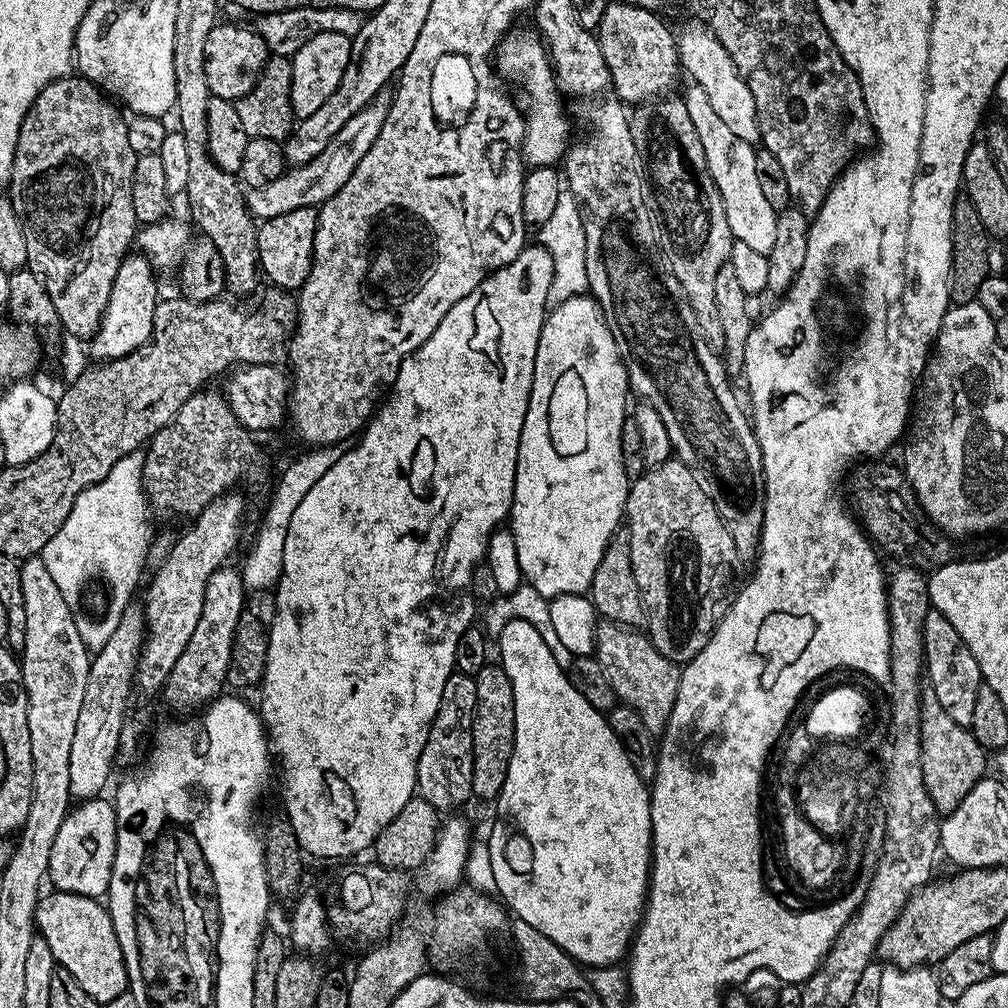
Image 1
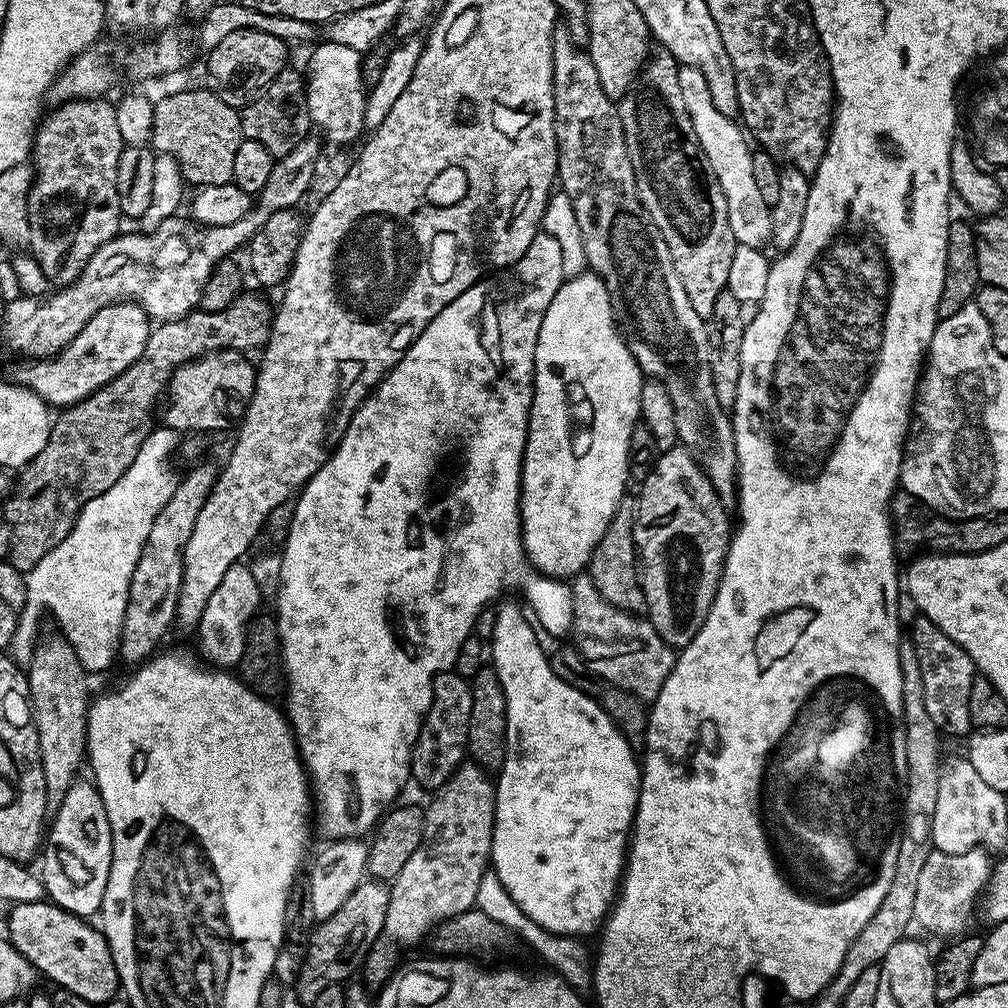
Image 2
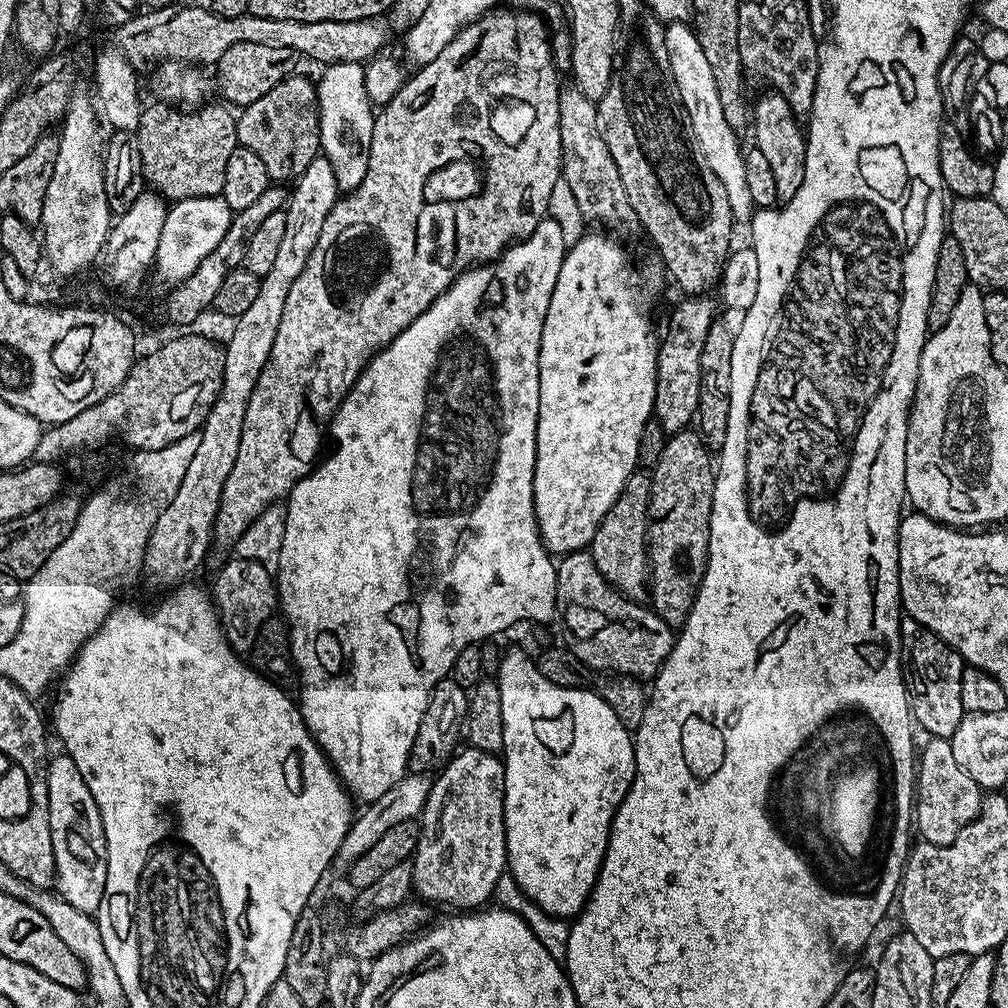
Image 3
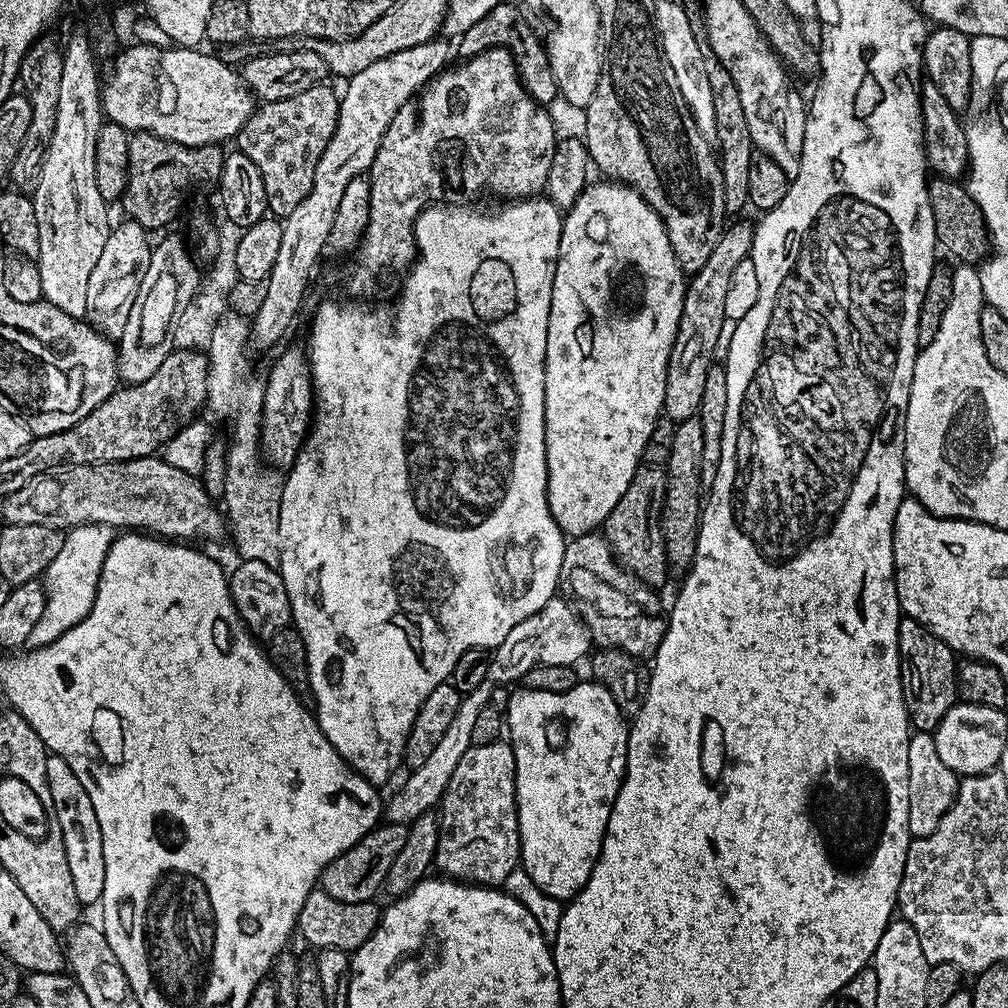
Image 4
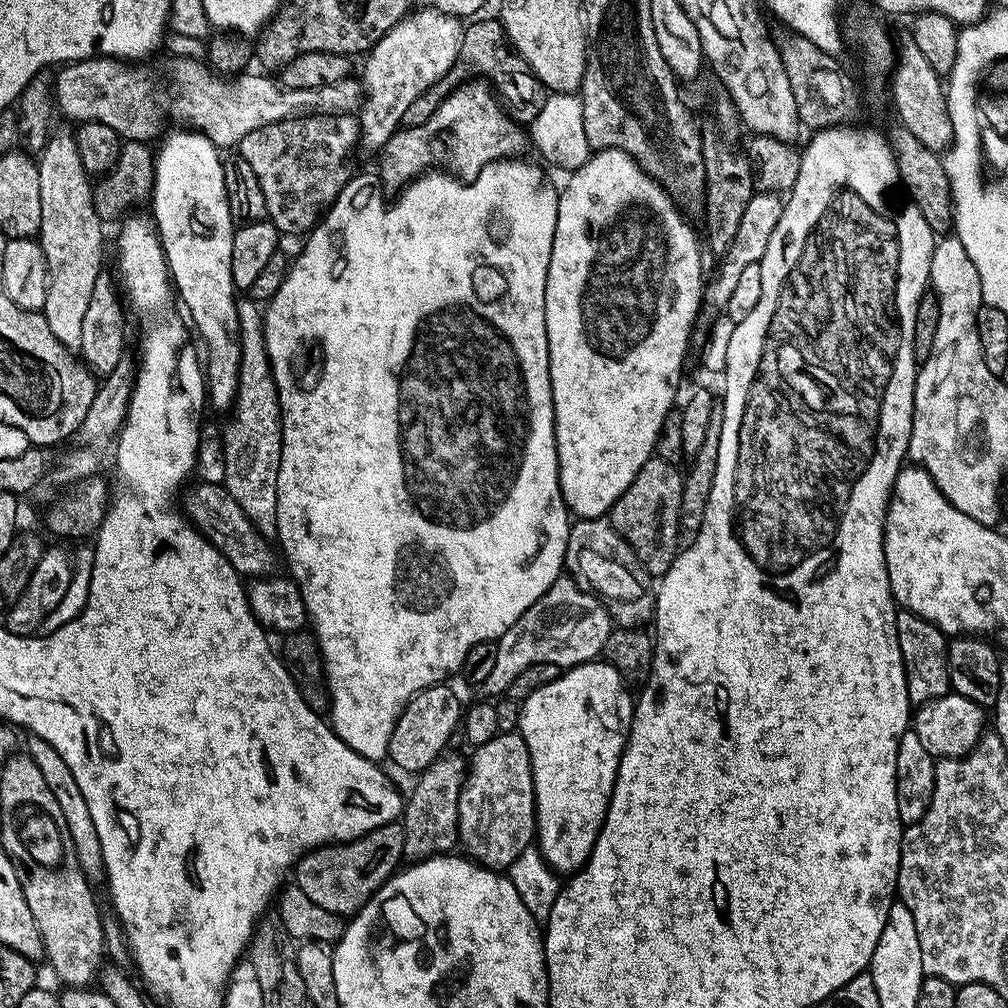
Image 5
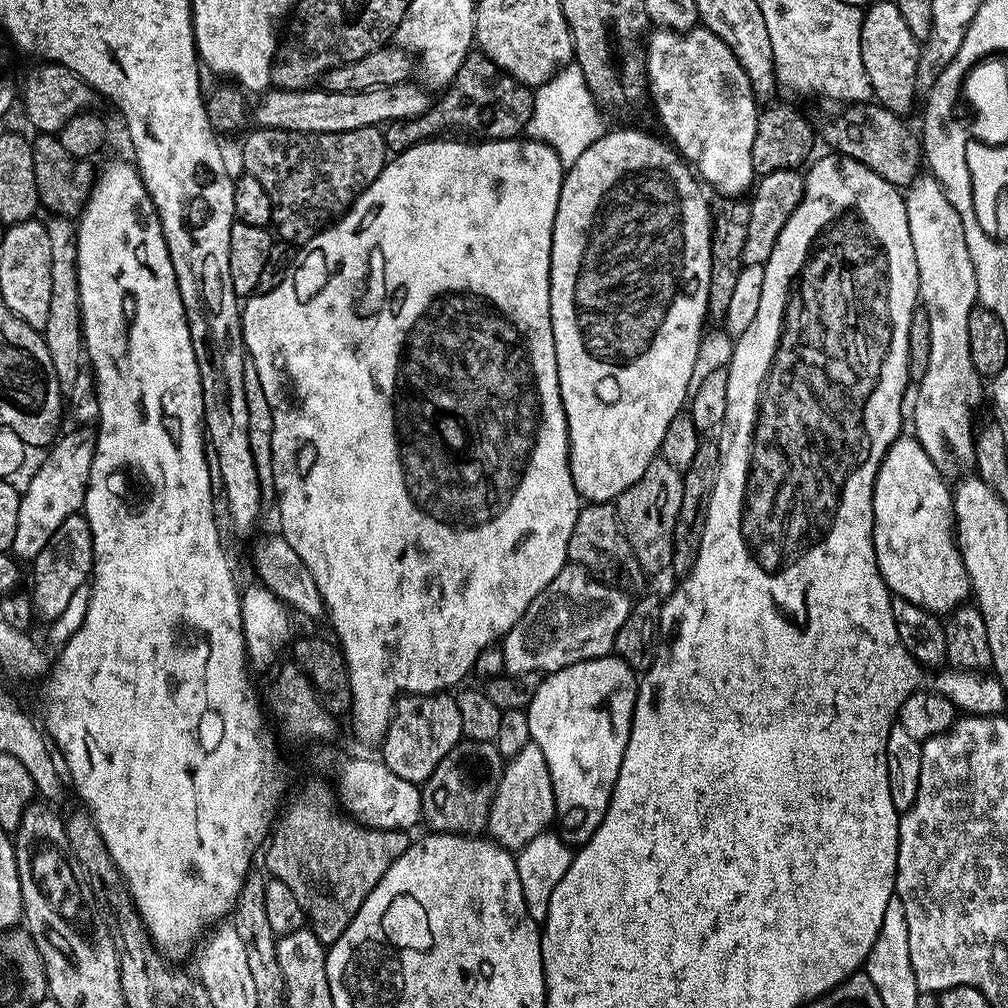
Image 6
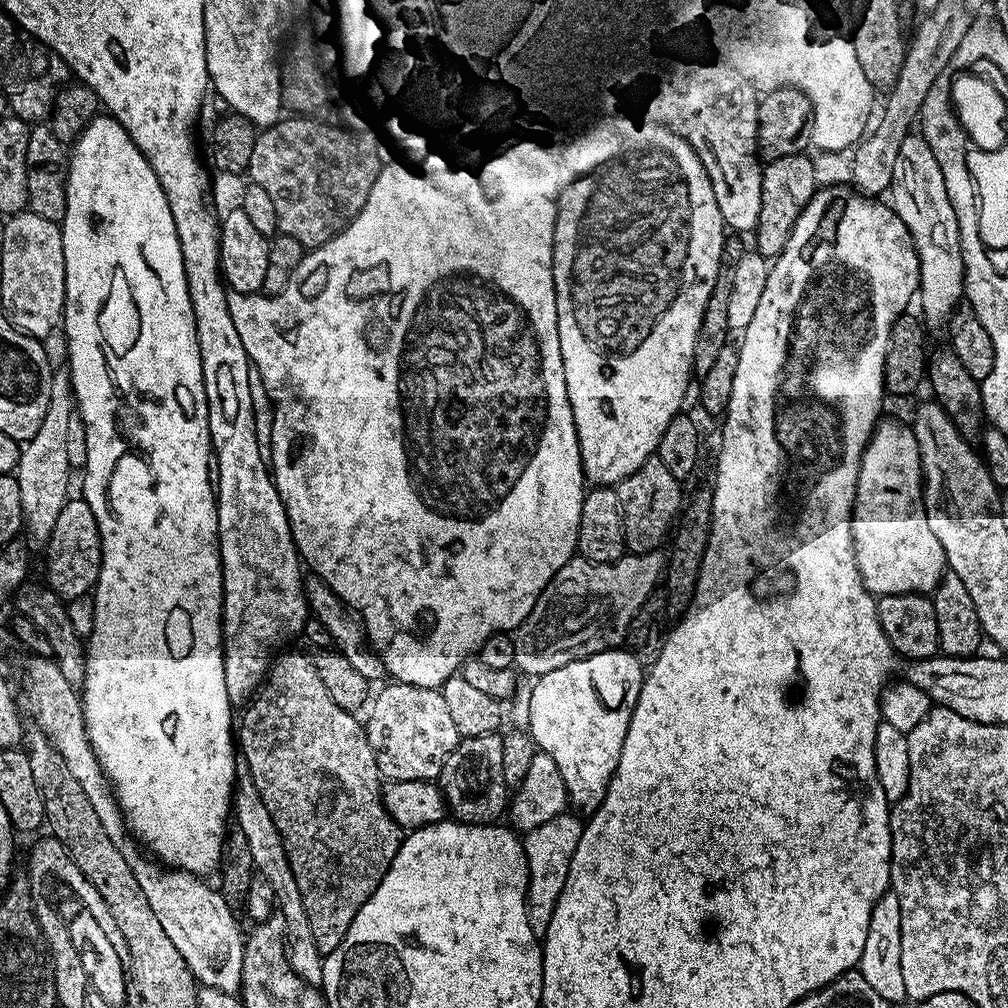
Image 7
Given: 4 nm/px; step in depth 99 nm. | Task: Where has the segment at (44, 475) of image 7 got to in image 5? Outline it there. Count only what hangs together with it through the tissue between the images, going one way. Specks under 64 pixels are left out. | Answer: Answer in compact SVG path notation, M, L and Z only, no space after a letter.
M49 135L48 143L39 153L38 167L42 190L42 226L38 239L46 254L48 267L48 289L42 311L50 326L50 334L54 334L56 341L63 348L76 350L82 342L82 318L86 318L86 306L90 306L94 286L102 276L102 217L96 210L90 177L84 171L82 158L78 156L75 135Z

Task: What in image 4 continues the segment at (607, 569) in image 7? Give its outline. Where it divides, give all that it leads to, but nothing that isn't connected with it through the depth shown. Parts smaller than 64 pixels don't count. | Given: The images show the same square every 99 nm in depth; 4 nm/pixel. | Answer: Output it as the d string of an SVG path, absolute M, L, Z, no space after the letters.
M553 598L550 602L546 602L546 606L542 606L542 610L538 610L538 614L518 622L518 626L514 626L514 630L506 634L503 642L494 649L494 655L488 666L487 682L461 699L458 714L454 714L454 722L450 722L446 734L442 734L438 746L434 746L430 758L426 758L422 766L409 771L408 781L389 800L387 797L387 823L411 826L419 816L429 815L439 805L440 799L444 797L446 786L450 782L450 774L454 774L454 769L458 767L462 754L466 754L466 750L473 745L472 735L474 722L478 718L478 710L489 707L493 686L512 686L515 680L516 683L523 681L529 670L539 664L576 666L584 655L584 659L589 655L594 644L590 629L582 619L581 613L579 616L567 603L571 604L567 599Z

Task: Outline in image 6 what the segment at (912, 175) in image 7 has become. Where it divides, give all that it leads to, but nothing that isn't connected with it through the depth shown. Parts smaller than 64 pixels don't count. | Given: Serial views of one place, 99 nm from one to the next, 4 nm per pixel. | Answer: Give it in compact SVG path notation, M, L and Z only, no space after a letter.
M917 175L907 185L904 205L914 242L914 258L918 262L918 300L930 318L930 366L926 366L926 374L918 381L920 393L916 405L910 408L910 428L912 424L917 442L938 466L947 462L948 448L958 459L971 461L974 456L972 411L986 396L985 381L974 370L970 358L968 323L970 310L978 304L974 262L966 246L962 218L950 206L933 175Z

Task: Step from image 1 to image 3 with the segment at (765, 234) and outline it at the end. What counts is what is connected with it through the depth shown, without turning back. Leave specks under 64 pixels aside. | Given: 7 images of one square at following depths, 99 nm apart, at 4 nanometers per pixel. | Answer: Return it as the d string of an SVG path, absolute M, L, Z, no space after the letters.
M672 22L665 27L666 50L670 58L670 70L674 74L674 82L678 86L678 94L686 114L690 118L690 126L698 138L698 146L702 150L702 158L714 170L718 182L726 190L726 198L730 202L733 221L737 225L747 225L754 215L750 189L746 182L746 166L744 152L740 148L738 133L730 130L722 105L718 99L718 90L714 83L714 73L710 71L710 62L706 59L706 50L702 50L702 42L696 37L695 27L688 22Z

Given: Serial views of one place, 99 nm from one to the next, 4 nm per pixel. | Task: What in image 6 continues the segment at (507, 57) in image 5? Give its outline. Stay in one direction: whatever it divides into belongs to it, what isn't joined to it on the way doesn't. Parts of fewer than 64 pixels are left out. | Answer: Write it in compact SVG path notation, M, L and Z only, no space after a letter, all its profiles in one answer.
M470 54L463 60L448 87L443 91L443 96L437 103L429 105L422 115L415 116L412 120L393 120L383 129L384 144L391 153L399 154L404 150L419 144L421 141L439 137L450 128L462 128L474 132L483 139L511 140L519 137L526 129L529 118L533 114L533 93L525 86L516 83L509 76L501 74L499 68L487 57Z

